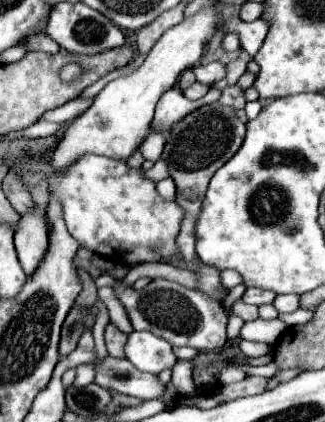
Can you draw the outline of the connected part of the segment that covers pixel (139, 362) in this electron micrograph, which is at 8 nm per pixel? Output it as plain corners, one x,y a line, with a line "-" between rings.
131,332
125,346
125,356
135,368
151,374
169,370
177,362
171,344
151,332

